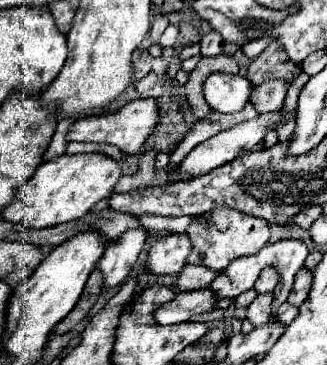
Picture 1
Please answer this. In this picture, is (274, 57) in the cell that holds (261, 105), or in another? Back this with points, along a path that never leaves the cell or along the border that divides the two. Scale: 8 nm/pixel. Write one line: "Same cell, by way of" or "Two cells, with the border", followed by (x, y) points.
Two cells, with the border (254, 87), (260, 86), (261, 84), (264, 84), (265, 82), (267, 82), (267, 80), (270, 79), (281, 79), (290, 82)

